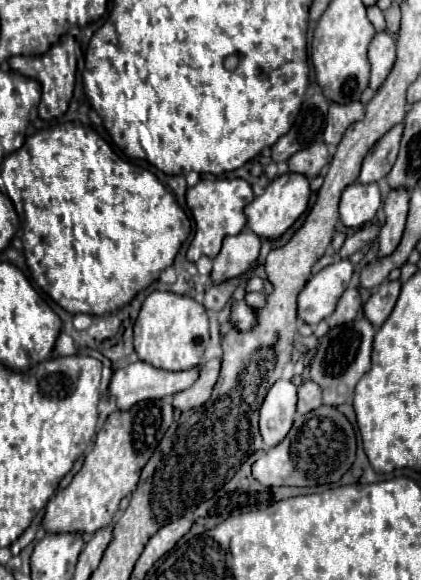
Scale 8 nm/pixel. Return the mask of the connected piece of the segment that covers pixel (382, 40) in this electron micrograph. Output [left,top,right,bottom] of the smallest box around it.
[368,32,396,90]

